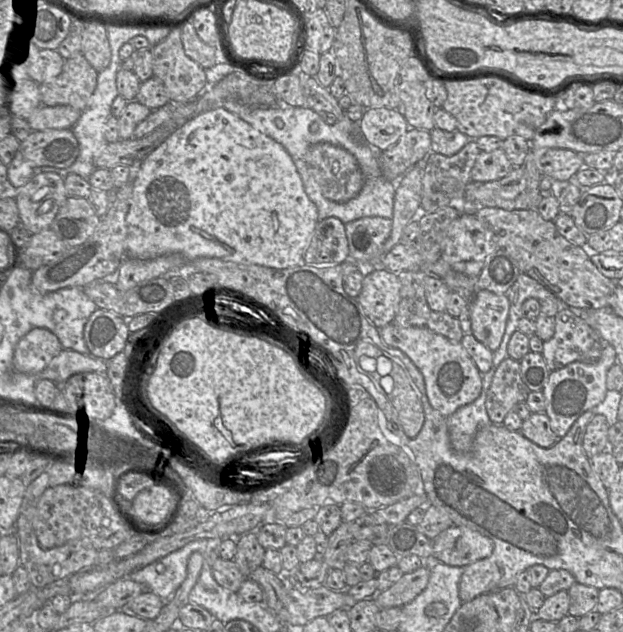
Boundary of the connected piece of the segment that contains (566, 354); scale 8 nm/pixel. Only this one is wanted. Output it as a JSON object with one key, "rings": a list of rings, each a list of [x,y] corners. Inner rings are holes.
{"rings":[[[569,309],[559,310],[554,320],[554,335],[544,341],[541,352],[551,371],[574,361],[598,361],[606,343],[595,329]]]}

